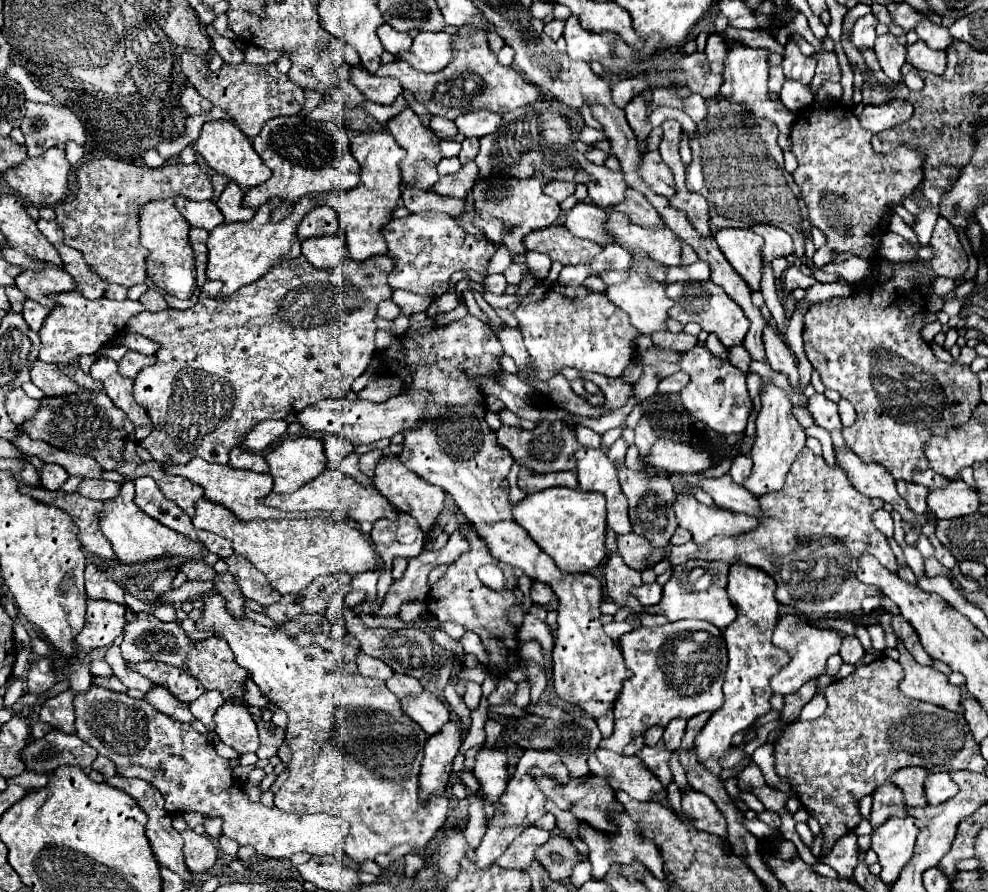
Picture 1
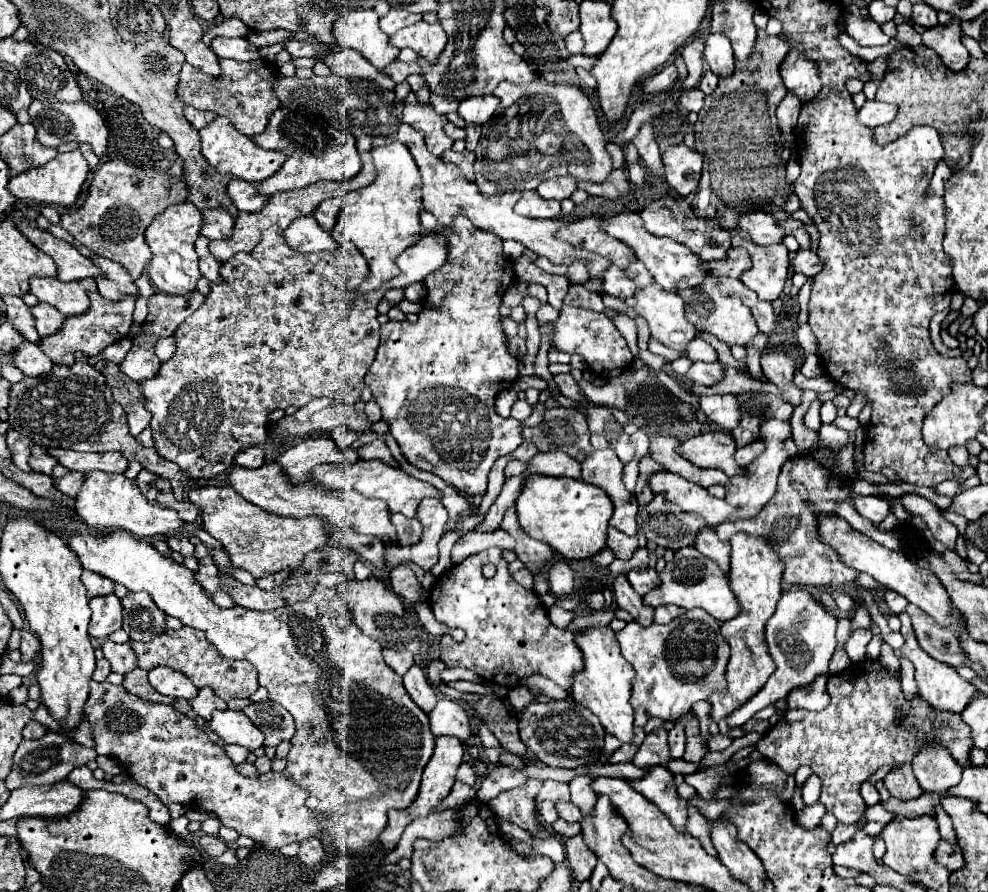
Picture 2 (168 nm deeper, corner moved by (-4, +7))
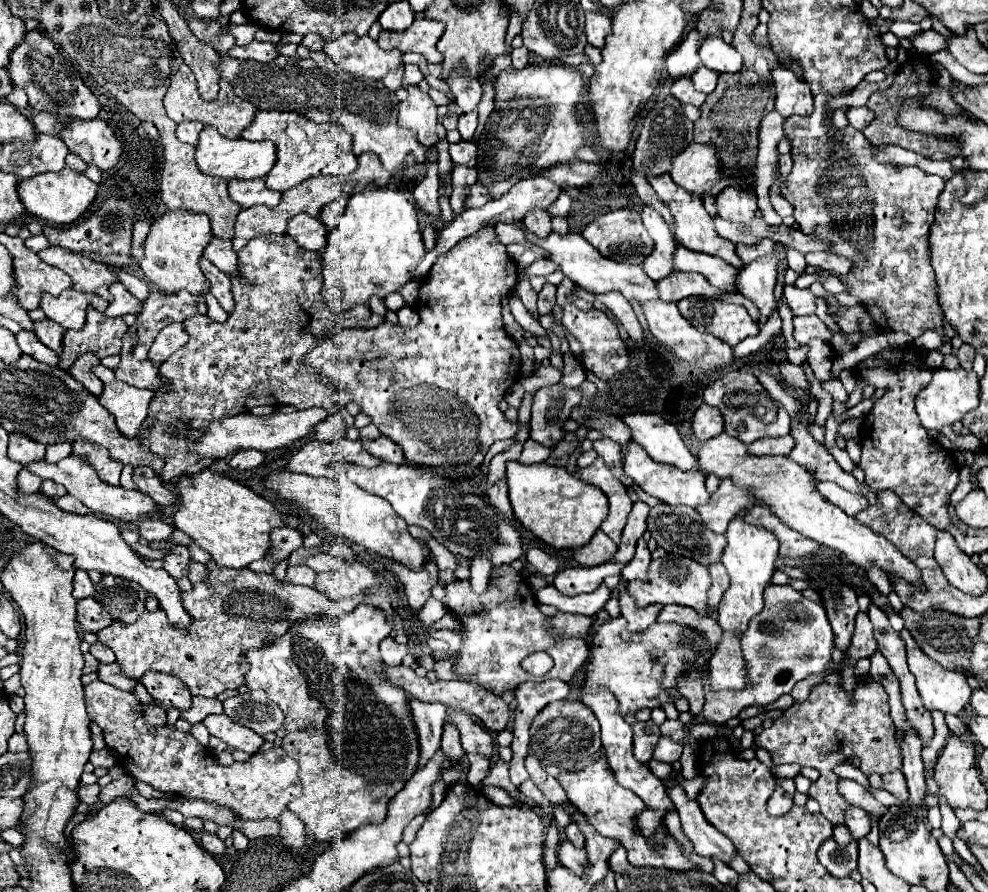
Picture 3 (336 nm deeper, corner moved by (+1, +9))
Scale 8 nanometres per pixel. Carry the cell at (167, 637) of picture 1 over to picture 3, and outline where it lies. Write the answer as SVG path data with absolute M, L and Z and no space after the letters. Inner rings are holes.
M102 575L102 581L96 583L94 589L94 599L114 619L134 623L144 611L146 591L142 591L138 583L130 583L128 579L114 579L112 575Z

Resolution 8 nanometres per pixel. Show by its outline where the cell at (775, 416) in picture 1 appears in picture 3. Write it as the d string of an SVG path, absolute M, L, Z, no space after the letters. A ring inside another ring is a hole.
M722 479L718 491L710 497L710 503L696 509L702 515L706 527L710 527L714 533L724 533L732 517L742 509L752 507L754 503L756 499L750 491L746 491L744 487L736 487L730 479Z

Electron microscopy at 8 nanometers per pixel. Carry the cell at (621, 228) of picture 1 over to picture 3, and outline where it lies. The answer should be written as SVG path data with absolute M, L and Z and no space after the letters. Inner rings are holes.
M662 175L662 177L658 178L648 177L648 181L658 195L658 198L662 199L664 203L668 203L668 207L670 207L674 219L676 219L672 231L674 231L674 235L680 239L680 243L682 243L686 249L722 257L724 261L728 261L728 263L734 265L736 269L742 269L742 267L744 267L742 259L736 255L736 245L734 245L732 241L728 241L728 239L718 237L718 233L714 231L712 217L710 217L708 211L704 209L704 203L702 203L702 197L700 197L700 195L690 195L690 191L682 191L682 187L678 187L678 185L670 179L670 175Z

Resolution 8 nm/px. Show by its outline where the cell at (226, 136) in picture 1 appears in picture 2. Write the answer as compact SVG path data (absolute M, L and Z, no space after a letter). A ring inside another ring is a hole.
M219 115L209 125L205 125L199 133L201 133L201 153L205 155L209 165L219 169L219 173L231 173L243 181L251 181L251 183L263 181L263 179L271 177L285 161L285 155L281 151L261 149L253 139L239 133L235 129L235 125L231 125L231 121L227 121L225 117L219 117Z

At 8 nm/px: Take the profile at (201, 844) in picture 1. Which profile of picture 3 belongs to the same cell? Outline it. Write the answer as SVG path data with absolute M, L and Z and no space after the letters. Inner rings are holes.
M204 833L204 837L202 837L202 847L204 847L208 853L212 853L212 855L224 855L224 853L226 853L224 841L218 839L218 837L212 835L212 833Z

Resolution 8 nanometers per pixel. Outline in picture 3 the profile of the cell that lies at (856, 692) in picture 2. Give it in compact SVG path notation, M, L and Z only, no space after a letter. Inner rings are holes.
M858 681L854 689L854 701L842 687L818 683L812 687L810 697L804 703L794 703L778 717L772 727L756 735L756 743L772 753L774 765L798 763L820 771L820 779L812 783L810 797L820 803L820 813L830 823L844 823L846 799L838 793L838 775L832 771L834 765L860 757L860 771L866 775L890 773L902 767L902 755L896 743L896 727L890 719L888 693L880 683Z

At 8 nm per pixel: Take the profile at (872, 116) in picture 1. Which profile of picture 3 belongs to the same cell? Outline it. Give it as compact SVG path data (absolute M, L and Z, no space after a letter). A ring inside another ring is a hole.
M850 107L846 111L846 119L854 129L864 129L874 119L874 113L868 107Z

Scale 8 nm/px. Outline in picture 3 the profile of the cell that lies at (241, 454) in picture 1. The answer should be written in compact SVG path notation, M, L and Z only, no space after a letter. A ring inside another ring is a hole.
M242 449L238 453L234 453L234 457L230 459L230 467L238 469L238 471L246 471L246 469L254 469L264 461L264 453L260 451L252 451L252 449Z

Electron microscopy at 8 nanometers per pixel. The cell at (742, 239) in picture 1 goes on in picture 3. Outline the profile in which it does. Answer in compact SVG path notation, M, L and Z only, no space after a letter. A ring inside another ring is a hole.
M770 253L766 257L752 261L738 275L740 293L758 307L762 317L770 317L776 311L776 299L774 299L776 275L778 275L776 253Z

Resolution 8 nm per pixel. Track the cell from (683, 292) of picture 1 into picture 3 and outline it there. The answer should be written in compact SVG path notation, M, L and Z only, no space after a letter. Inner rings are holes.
M686 297L678 301L682 317L702 333L710 333L716 339L738 345L742 339L758 335L758 323L754 323L748 311L740 305L728 305L710 297Z

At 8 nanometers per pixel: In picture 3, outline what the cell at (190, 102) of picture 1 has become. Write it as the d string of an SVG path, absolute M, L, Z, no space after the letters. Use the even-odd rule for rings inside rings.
M186 121L186 123L180 123L180 125L178 125L176 135L178 135L180 141L184 141L184 143L196 147L196 143L198 143L198 135L200 135L202 129L204 129L202 123L198 123L198 121Z

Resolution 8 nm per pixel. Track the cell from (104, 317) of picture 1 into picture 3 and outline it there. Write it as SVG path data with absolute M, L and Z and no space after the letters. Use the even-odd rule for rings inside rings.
M88 307L86 325L80 331L66 331L64 335L60 367L68 371L78 355L84 355L86 351L92 351L100 359L118 355L126 329L124 319L110 319L104 313L98 313L94 307Z

